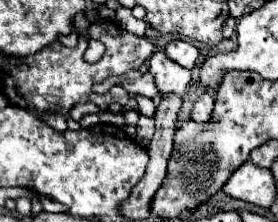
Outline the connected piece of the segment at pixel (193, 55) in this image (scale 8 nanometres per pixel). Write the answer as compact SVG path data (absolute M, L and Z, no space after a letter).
M183 39L171 41L171 43L165 47L165 51L167 51L167 55L169 55L173 61L177 61L179 65L183 65L183 67L187 67L187 69L193 69L195 59L197 59L197 55L199 55L197 47L195 47L193 43L189 43L189 41L183 41Z

